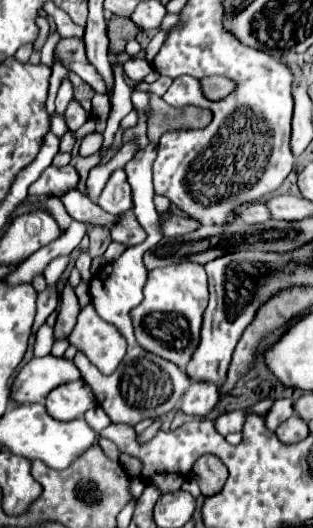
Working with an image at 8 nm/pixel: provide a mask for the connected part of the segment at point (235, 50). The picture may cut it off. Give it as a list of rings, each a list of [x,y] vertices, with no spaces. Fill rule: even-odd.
[[[214,16],[214,22],[182,22],[180,44],[174,44],[172,28],[152,62],[154,70],[162,76],[176,78],[162,96],[164,102],[174,108],[188,104],[210,108],[214,116],[210,124],[212,136],[208,136],[208,128],[166,132],[160,138],[158,156],[152,164],[156,194],[170,198],[172,204],[200,226],[230,224],[238,218],[244,204],[258,202],[278,190],[294,168],[294,156],[288,148],[294,76],[284,62],[266,52],[248,48],[230,32],[224,32],[222,20],[224,16]],[[212,74],[232,78],[238,84],[236,92],[222,100],[208,100],[202,92],[200,78]],[[216,116],[220,116],[220,120],[216,120]]]

